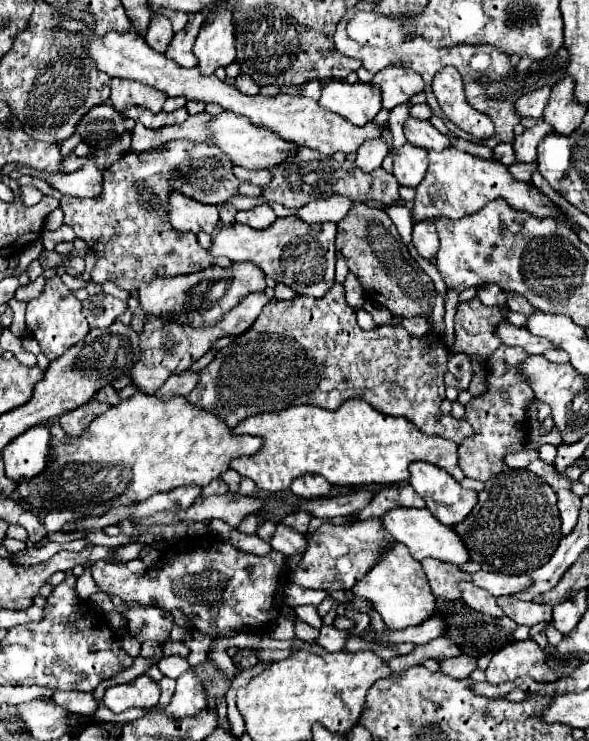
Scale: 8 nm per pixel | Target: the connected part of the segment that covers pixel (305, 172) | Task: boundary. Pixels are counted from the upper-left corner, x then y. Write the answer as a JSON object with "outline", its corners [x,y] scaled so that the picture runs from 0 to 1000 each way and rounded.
{"outline":[[[506,200],[503,208],[492,211],[479,224],[469,224],[462,229],[462,235],[465,235],[462,246],[455,251],[448,251],[448,267],[472,273],[486,281],[513,281],[516,275],[523,275],[530,270],[557,267],[567,262],[587,265],[601,273],[621,273],[632,267],[632,270],[642,270],[655,278],[679,270],[679,262],[676,262],[679,248],[655,229],[642,227],[642,229],[621,235],[621,232],[608,229],[604,224],[598,224],[598,219],[577,221],[577,219],[564,216],[560,211],[540,208],[537,202],[526,202],[526,200]]]}

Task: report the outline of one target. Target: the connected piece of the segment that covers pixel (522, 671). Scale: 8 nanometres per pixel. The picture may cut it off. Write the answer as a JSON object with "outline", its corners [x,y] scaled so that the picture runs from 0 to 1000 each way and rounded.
{"outline":[[[907,864],[869,866],[846,877],[832,899],[825,901],[825,918],[832,923],[849,923],[873,918],[876,912],[903,912],[913,920],[937,918],[941,907],[927,899],[927,883]]]}

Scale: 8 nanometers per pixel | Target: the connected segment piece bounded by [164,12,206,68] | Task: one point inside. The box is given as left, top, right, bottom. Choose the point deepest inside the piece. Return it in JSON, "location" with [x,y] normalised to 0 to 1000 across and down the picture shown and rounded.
{"location":[306,67]}

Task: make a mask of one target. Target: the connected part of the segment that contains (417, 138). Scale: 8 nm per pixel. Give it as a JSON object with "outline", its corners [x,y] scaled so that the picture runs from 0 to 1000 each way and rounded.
{"outline":[[[693,159],[686,167],[686,181],[696,194],[720,197],[727,202],[754,202],[764,197],[764,186],[747,181],[727,162],[706,162]]]}

